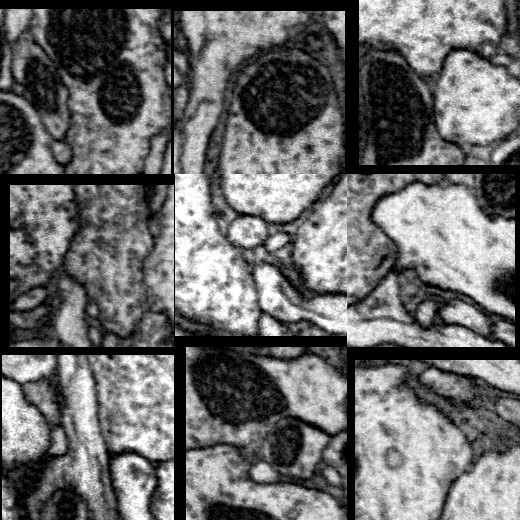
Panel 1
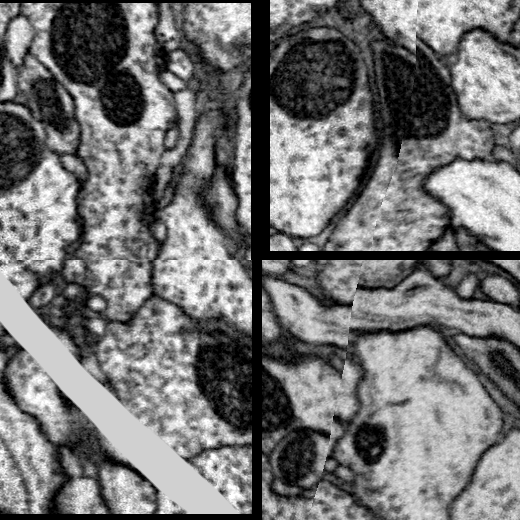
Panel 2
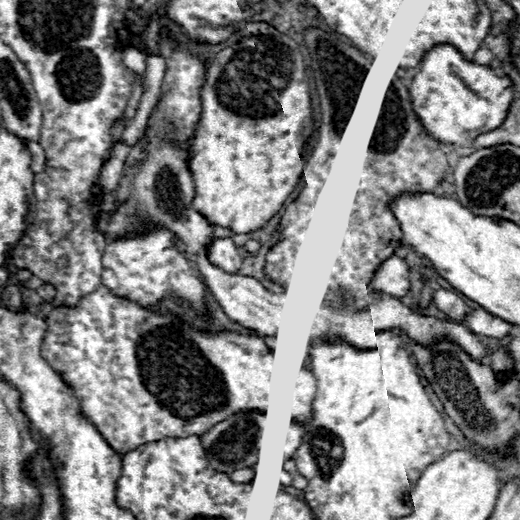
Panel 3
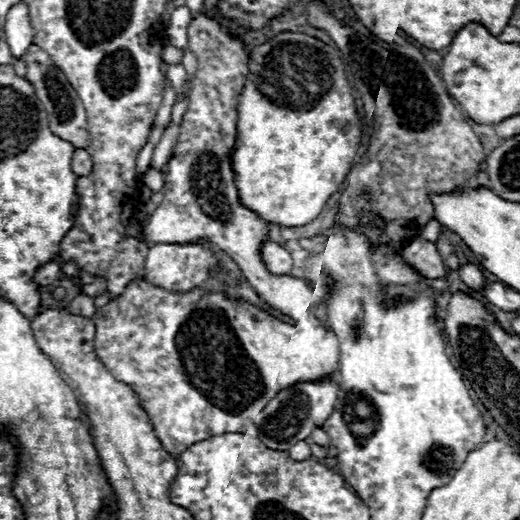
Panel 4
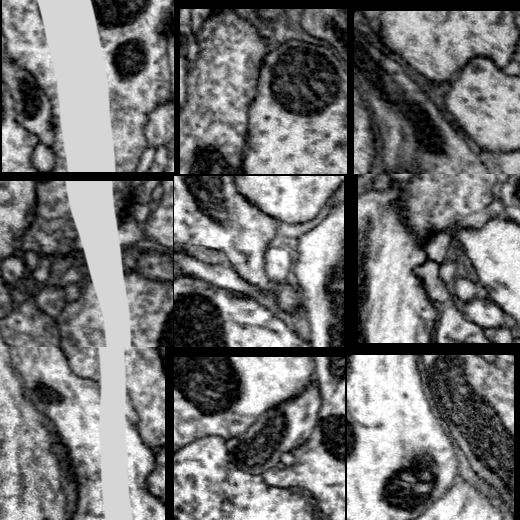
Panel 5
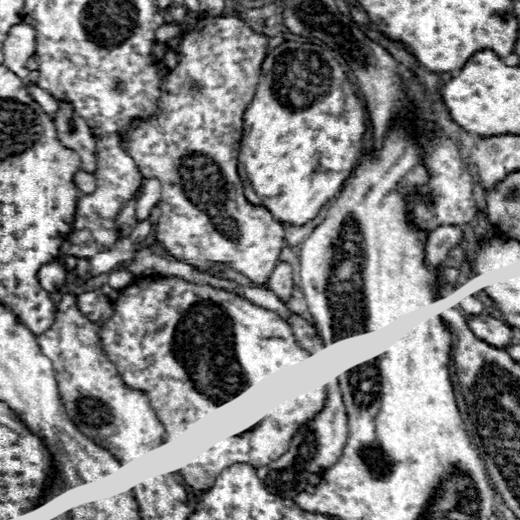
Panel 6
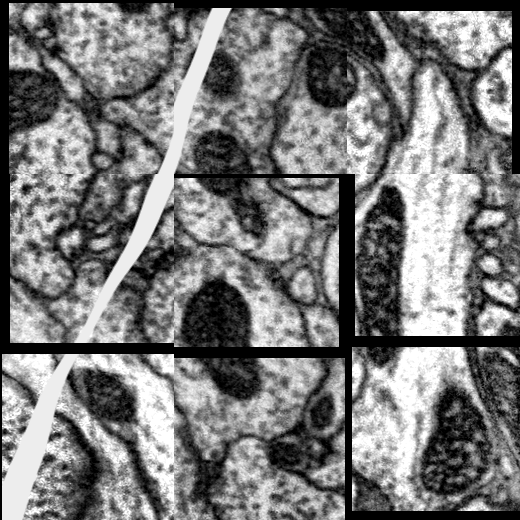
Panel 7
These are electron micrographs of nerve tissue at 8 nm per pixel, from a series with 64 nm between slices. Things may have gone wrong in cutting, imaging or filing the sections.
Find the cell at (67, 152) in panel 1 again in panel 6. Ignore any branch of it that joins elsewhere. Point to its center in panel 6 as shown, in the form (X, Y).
(86, 183)

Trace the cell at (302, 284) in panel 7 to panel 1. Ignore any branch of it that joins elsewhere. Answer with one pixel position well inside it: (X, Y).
(247, 231)

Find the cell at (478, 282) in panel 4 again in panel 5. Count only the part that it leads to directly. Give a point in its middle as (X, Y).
(465, 291)

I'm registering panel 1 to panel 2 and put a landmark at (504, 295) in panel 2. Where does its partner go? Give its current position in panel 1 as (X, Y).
(464, 319)

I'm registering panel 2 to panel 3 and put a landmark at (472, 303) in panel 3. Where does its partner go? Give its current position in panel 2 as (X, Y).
(519, 283)

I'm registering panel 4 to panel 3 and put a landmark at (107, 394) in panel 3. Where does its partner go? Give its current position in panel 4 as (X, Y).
(154, 393)

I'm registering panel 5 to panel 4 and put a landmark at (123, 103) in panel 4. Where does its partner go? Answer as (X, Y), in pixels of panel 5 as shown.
(135, 91)

